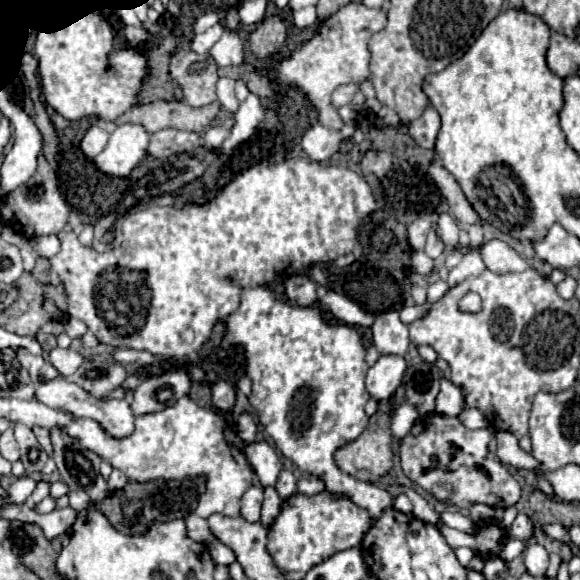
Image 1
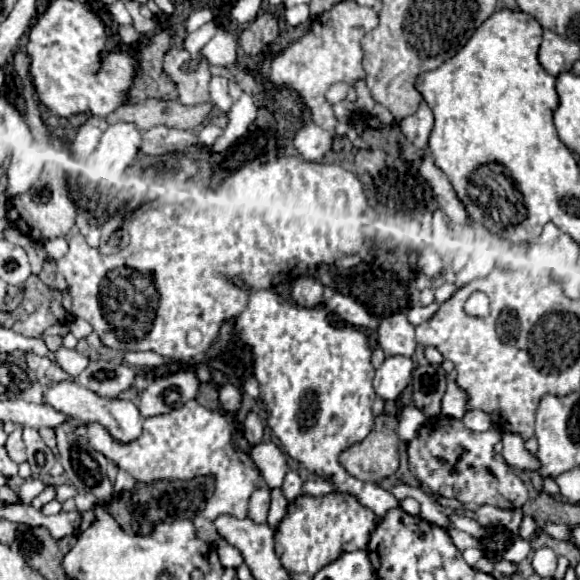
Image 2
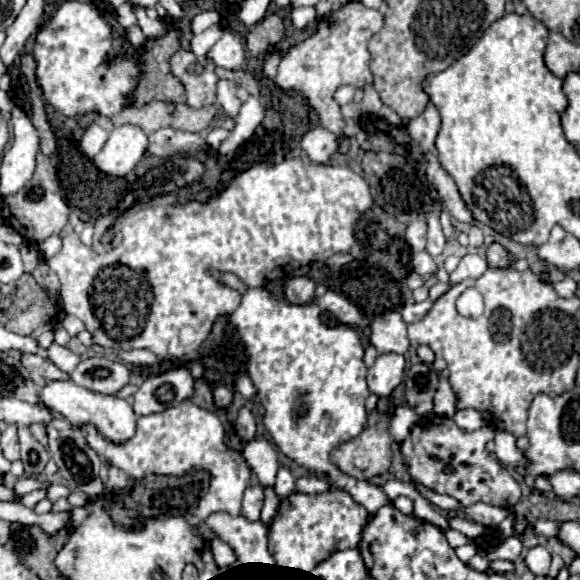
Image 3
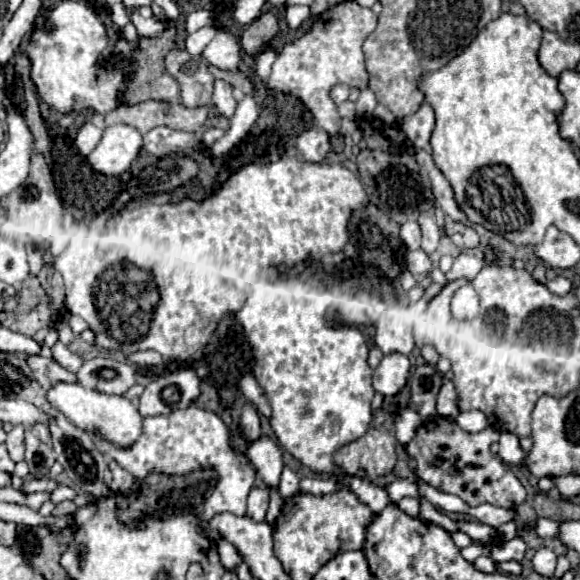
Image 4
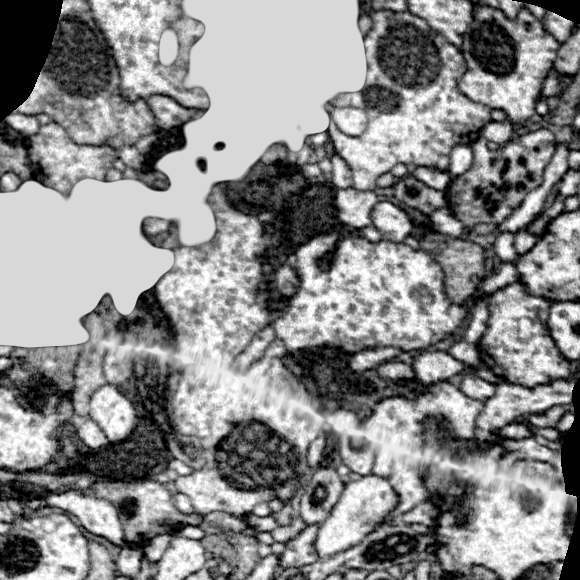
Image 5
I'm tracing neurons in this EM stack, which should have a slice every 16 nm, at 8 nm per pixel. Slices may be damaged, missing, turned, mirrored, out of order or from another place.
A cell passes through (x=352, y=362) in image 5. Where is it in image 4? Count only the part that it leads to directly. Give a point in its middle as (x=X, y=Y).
(x=248, y=384)

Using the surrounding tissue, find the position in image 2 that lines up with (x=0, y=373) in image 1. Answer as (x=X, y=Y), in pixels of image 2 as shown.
(x=7, y=375)

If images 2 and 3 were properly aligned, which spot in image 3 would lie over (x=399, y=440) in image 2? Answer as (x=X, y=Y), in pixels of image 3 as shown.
(x=392, y=438)

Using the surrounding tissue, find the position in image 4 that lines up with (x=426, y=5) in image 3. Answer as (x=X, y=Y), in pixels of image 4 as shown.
(x=421, y=4)

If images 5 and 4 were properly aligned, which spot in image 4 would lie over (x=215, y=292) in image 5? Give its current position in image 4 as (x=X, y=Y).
(x=261, y=224)

